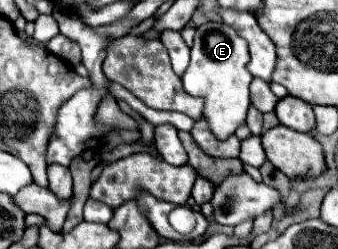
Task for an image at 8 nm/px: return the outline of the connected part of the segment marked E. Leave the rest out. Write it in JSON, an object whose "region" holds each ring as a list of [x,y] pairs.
{"region":[[[208,21],[196,29],[192,59],[182,75],[182,83],[186,93],[204,97],[204,119],[208,119],[210,129],[218,139],[226,139],[240,123],[246,121],[246,111],[250,105],[248,85],[252,81],[252,75],[246,69],[248,59],[248,43],[226,23]]]}

